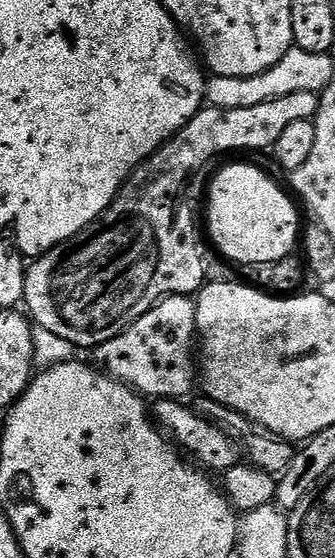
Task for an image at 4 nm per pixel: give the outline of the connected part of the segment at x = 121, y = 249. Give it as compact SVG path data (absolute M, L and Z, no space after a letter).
M295 91L295 95L276 97L267 103L259 103L259 107L239 107L238 109L202 107L170 141L165 142L165 144L154 151L142 165L137 166L137 168L130 173L124 185L117 190L117 198L110 203L102 217L98 217L97 220L92 221L88 227L83 231L79 231L79 235L75 235L71 240L64 241L62 245L56 245L51 251L47 251L43 256L36 258L36 260L26 268L25 300L23 305L24 308L29 308L29 310L27 310L28 316L32 318L40 328L52 331L55 335L67 339L67 343L71 343L74 347L81 348L82 345L86 351L89 351L98 345L107 343L107 339L115 339L115 335L119 335L127 326L141 318L146 311L153 308L158 301L162 301L165 297L183 297L200 293L202 285L206 284L207 281L207 276L205 277L206 242L203 240L202 230L201 233L197 230L196 219L181 206L185 201L185 184L188 183L189 176L191 176L200 165L207 164L212 157L217 157L220 153L241 153L244 149L272 150L275 139L279 139L279 135L283 135L284 129L286 129L290 123L313 121L317 116L318 108L318 94L308 93L307 91Z

